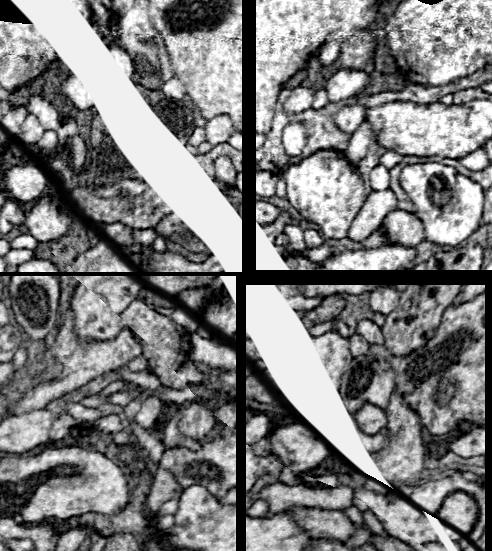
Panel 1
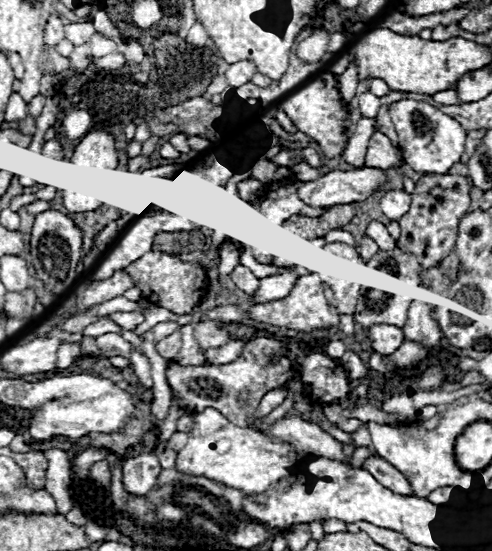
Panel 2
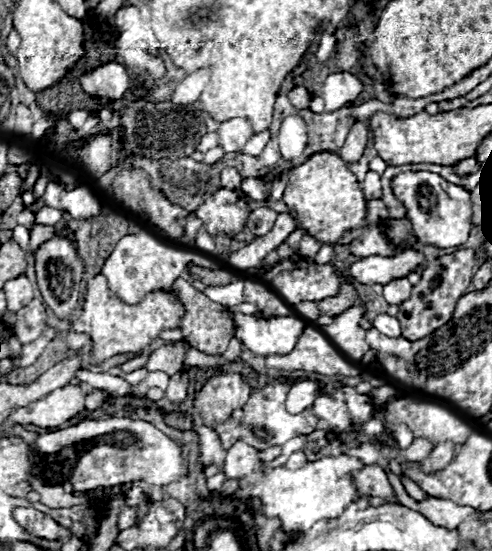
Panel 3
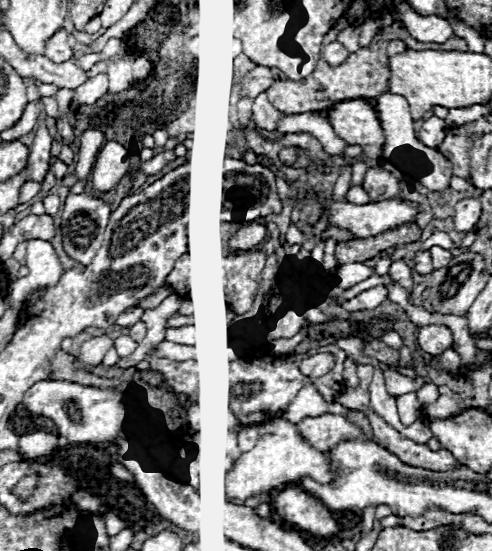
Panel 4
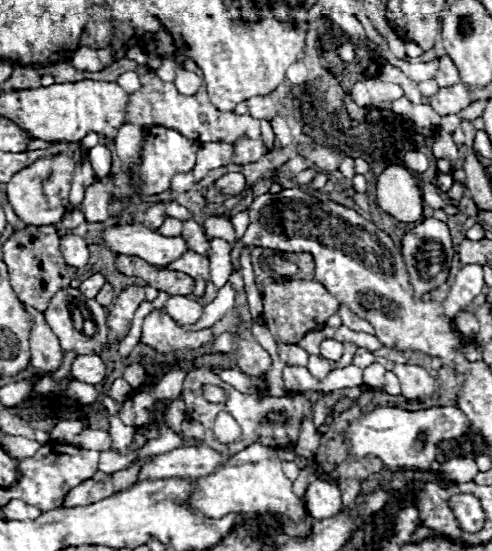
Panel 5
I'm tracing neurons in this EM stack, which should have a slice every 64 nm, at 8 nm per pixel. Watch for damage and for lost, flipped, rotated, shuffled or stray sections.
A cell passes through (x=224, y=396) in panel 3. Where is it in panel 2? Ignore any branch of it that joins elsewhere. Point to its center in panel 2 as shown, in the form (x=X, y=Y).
(x=210, y=334)

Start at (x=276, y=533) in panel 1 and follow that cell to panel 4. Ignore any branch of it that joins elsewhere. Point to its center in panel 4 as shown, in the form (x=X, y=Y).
(x=282, y=457)

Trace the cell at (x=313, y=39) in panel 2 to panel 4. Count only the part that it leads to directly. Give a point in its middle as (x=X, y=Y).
(x=336, y=51)

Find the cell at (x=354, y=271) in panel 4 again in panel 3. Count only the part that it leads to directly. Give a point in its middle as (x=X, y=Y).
(x=264, y=336)

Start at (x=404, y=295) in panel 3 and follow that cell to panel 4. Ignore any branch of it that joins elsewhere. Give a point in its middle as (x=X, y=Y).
(x=468, y=213)

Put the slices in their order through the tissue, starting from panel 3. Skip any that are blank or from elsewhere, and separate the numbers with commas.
3, 1, 2, 5, 4

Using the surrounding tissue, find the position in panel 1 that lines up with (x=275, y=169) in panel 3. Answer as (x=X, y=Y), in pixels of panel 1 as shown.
(x=278, y=164)

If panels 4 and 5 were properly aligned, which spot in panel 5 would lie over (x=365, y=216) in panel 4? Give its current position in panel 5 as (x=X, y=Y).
(x=165, y=245)

